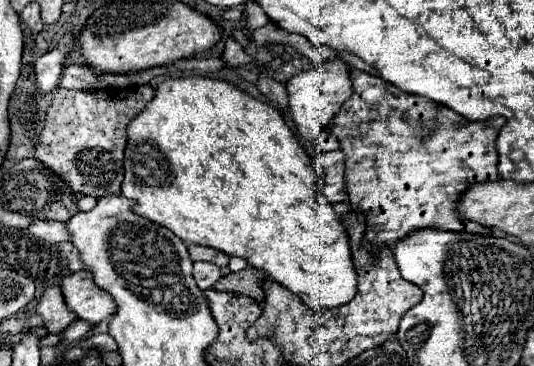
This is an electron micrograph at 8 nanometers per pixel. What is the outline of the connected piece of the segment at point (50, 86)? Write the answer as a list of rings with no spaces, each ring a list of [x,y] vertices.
[[[64,36],[60,40],[60,46],[46,52],[44,56],[40,56],[36,62],[34,62],[34,72],[36,72],[36,86],[38,86],[38,92],[44,96],[48,92],[52,92],[60,80],[60,74],[62,74],[62,66],[64,66],[64,58],[66,54],[74,48],[74,38],[70,36]]]

